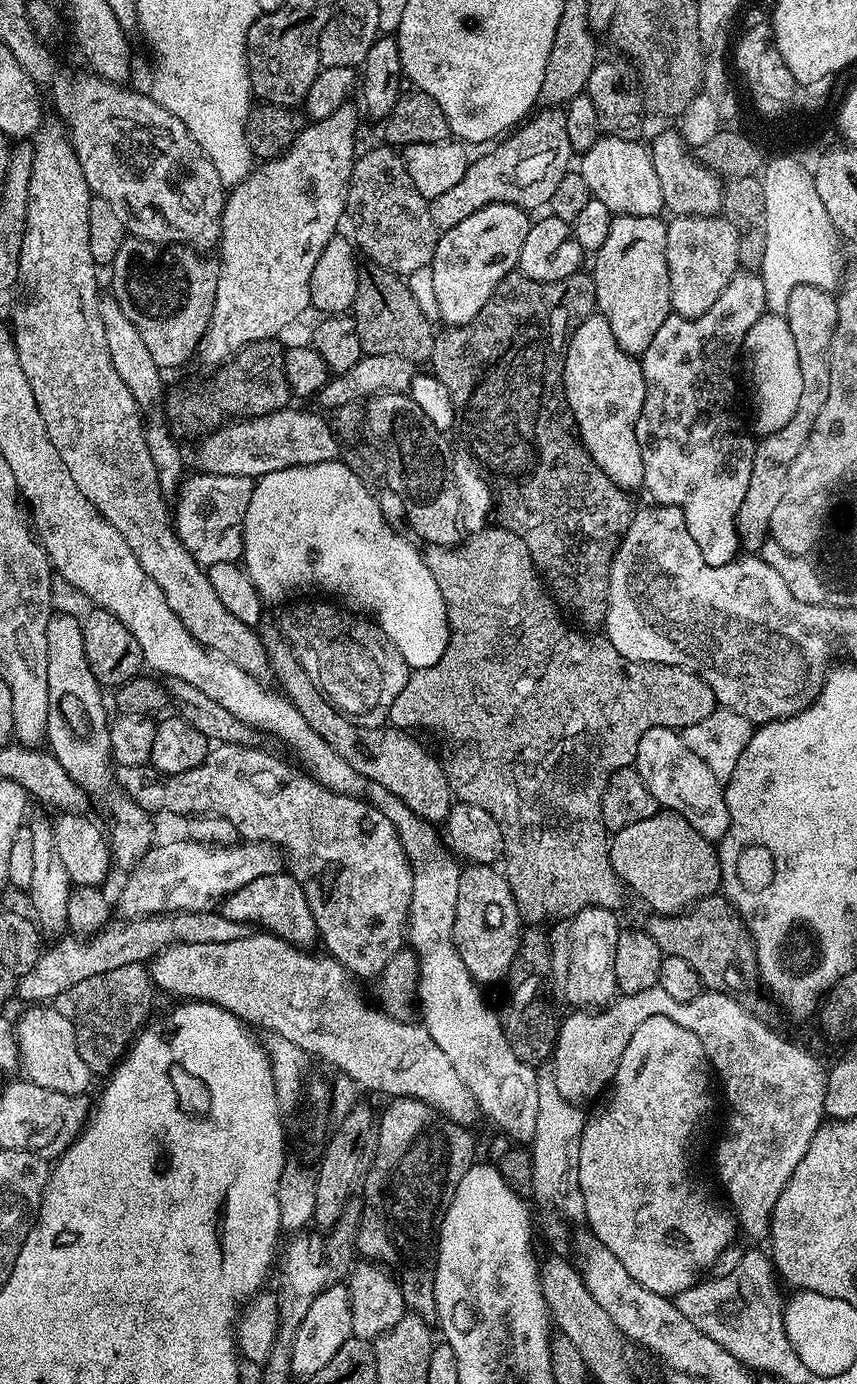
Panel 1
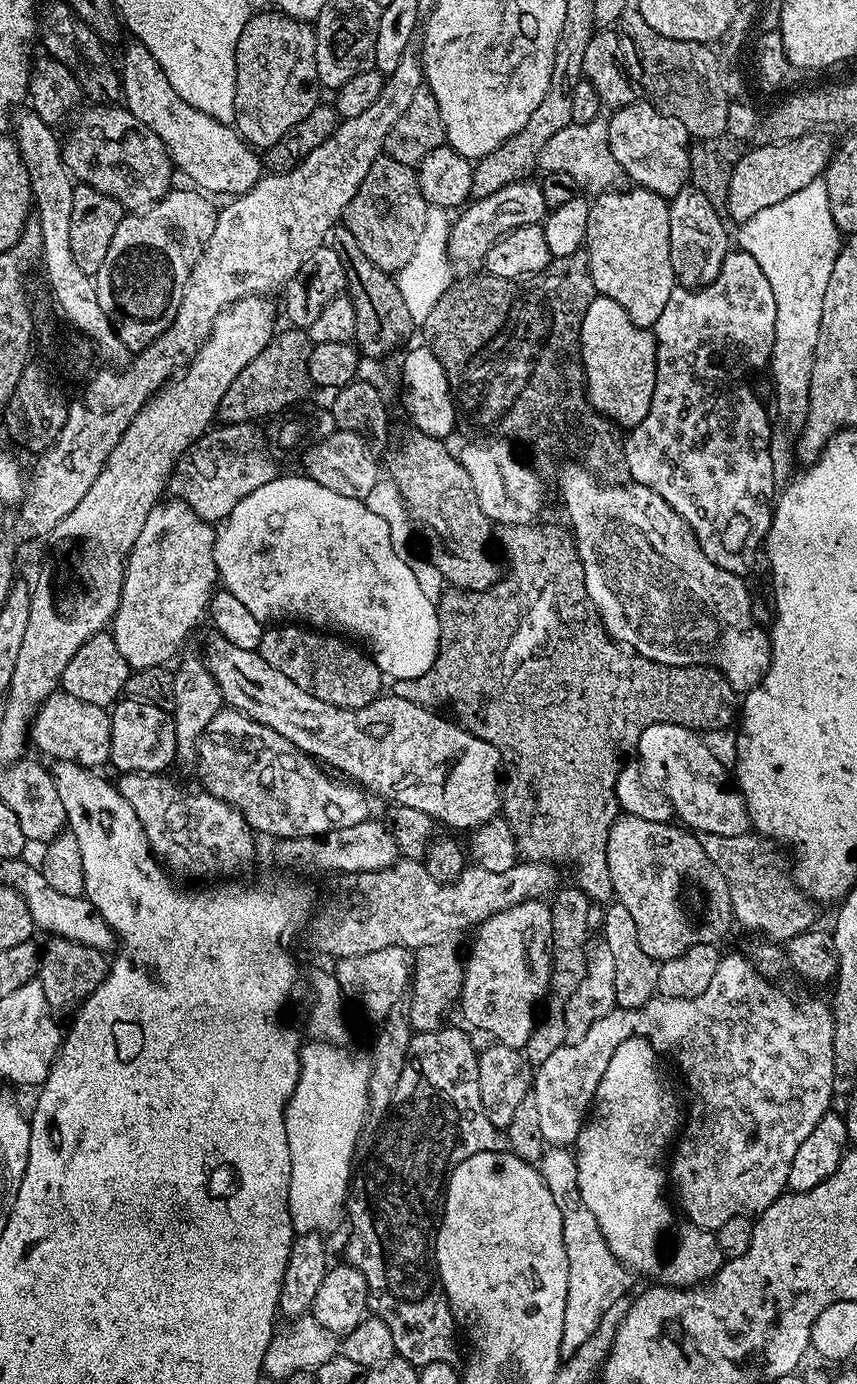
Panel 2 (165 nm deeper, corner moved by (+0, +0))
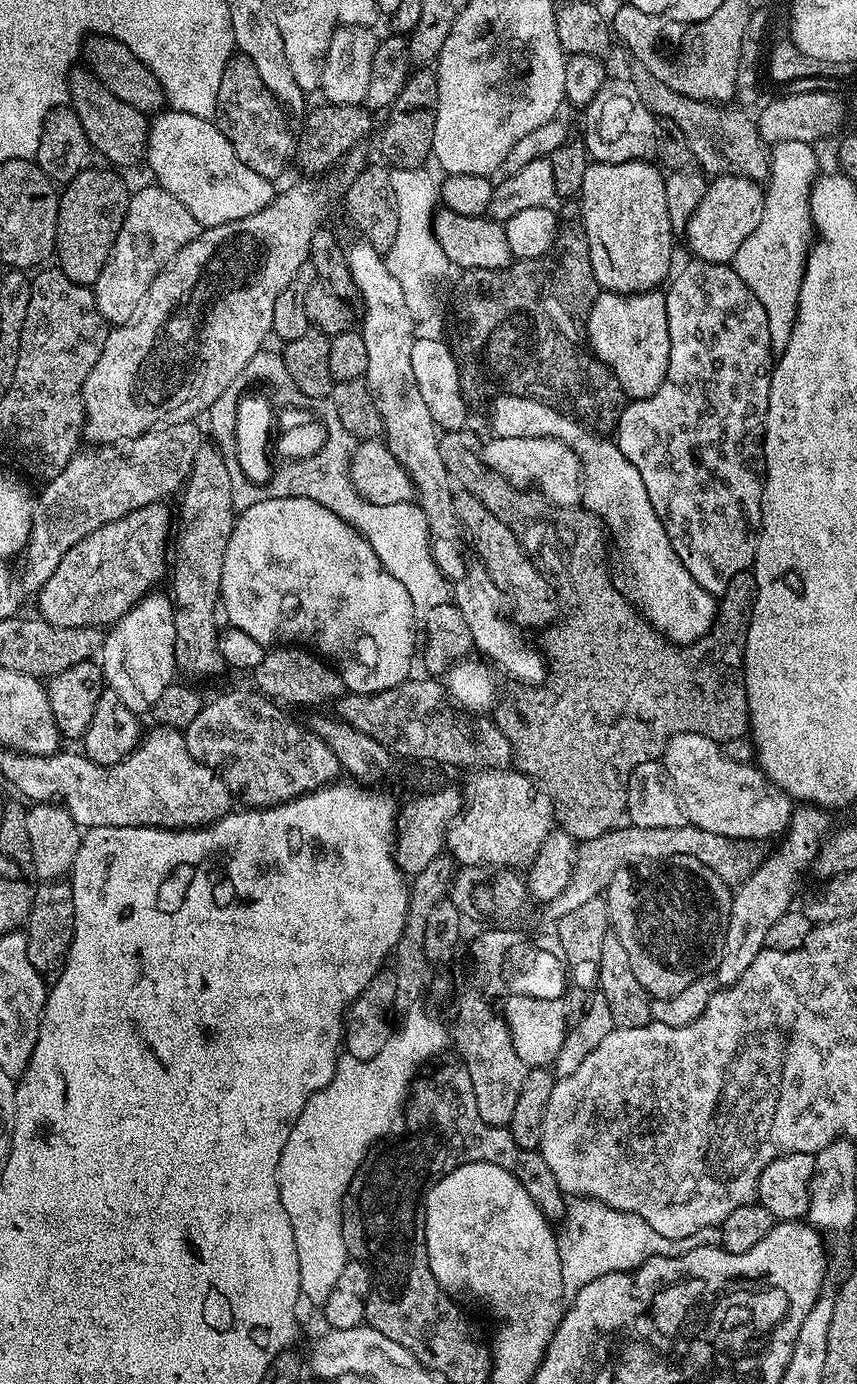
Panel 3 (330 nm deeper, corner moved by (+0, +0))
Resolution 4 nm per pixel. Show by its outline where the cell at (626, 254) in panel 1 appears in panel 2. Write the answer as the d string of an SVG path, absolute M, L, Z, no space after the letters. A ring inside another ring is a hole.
M639 186L629 189L629 192L601 192L589 203L584 248L597 293L618 302L618 306L630 314L630 322L634 322L634 326L655 329L662 309L666 302L670 302L670 294L678 287L674 266L670 266L669 201Z

